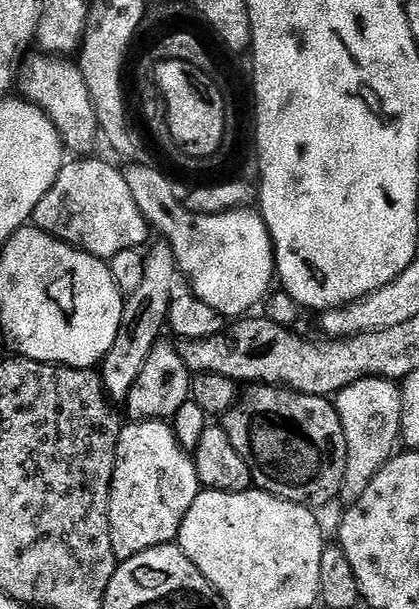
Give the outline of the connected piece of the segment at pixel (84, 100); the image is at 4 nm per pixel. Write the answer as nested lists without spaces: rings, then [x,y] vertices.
[[[48,54],[37,55],[31,55],[20,69],[21,95],[54,123],[62,139],[63,149],[67,153],[93,153],[90,151],[93,150],[94,143],[100,140],[100,129],[96,110],[92,106],[92,94],[88,94],[88,82],[84,82],[82,69],[77,63],[69,62],[64,58],[53,58]]]

